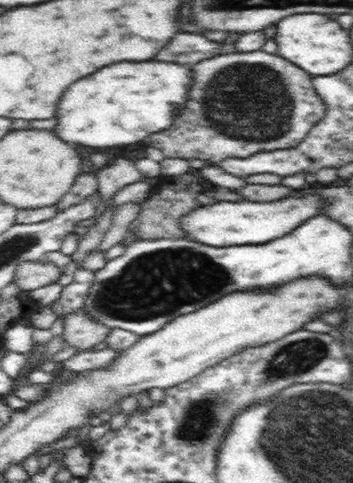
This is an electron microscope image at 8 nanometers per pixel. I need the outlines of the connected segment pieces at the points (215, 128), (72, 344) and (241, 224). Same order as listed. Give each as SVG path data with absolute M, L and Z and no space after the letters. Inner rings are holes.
M261 50L220 53L192 64L192 84L188 85L186 94L190 94L190 106L180 110L169 126L170 130L151 134L146 140L150 147L162 151L165 159L198 158L218 165L227 158L250 157L260 153L260 150L293 149L298 142L305 140L312 126L318 124L326 114L325 103L317 94L310 74L280 55Z
M78 310L63 320L62 339L65 348L77 348L78 350L91 349L94 344L102 342L110 328L96 324L85 315L83 310Z
M314 198L274 200L268 204L262 202L214 202L214 204L200 205L190 214L180 218L182 229L186 231L186 238L208 246L227 247L242 245L261 245L285 236L316 214Z

